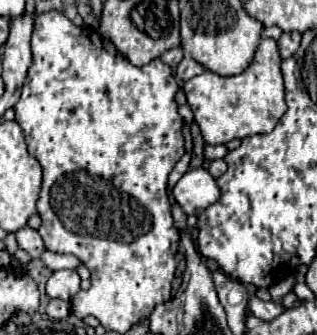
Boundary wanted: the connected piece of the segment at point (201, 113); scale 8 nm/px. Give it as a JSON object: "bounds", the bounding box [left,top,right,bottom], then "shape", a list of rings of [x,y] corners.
{"bounds":[183,39,287,145],"shape":[[[261,39],[253,63],[239,75],[221,77],[211,71],[189,79],[183,89],[205,143],[221,145],[231,139],[245,139],[257,133],[269,133],[287,111],[281,77],[281,57],[275,39]]]}

